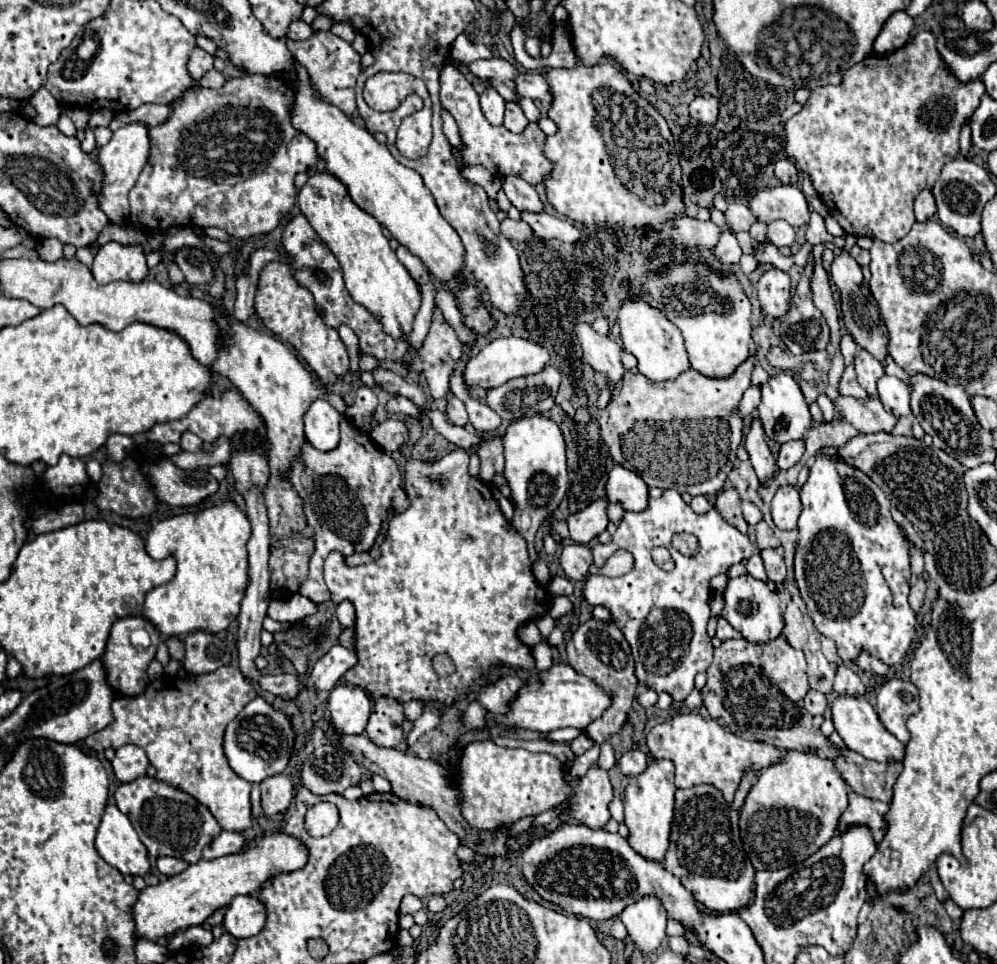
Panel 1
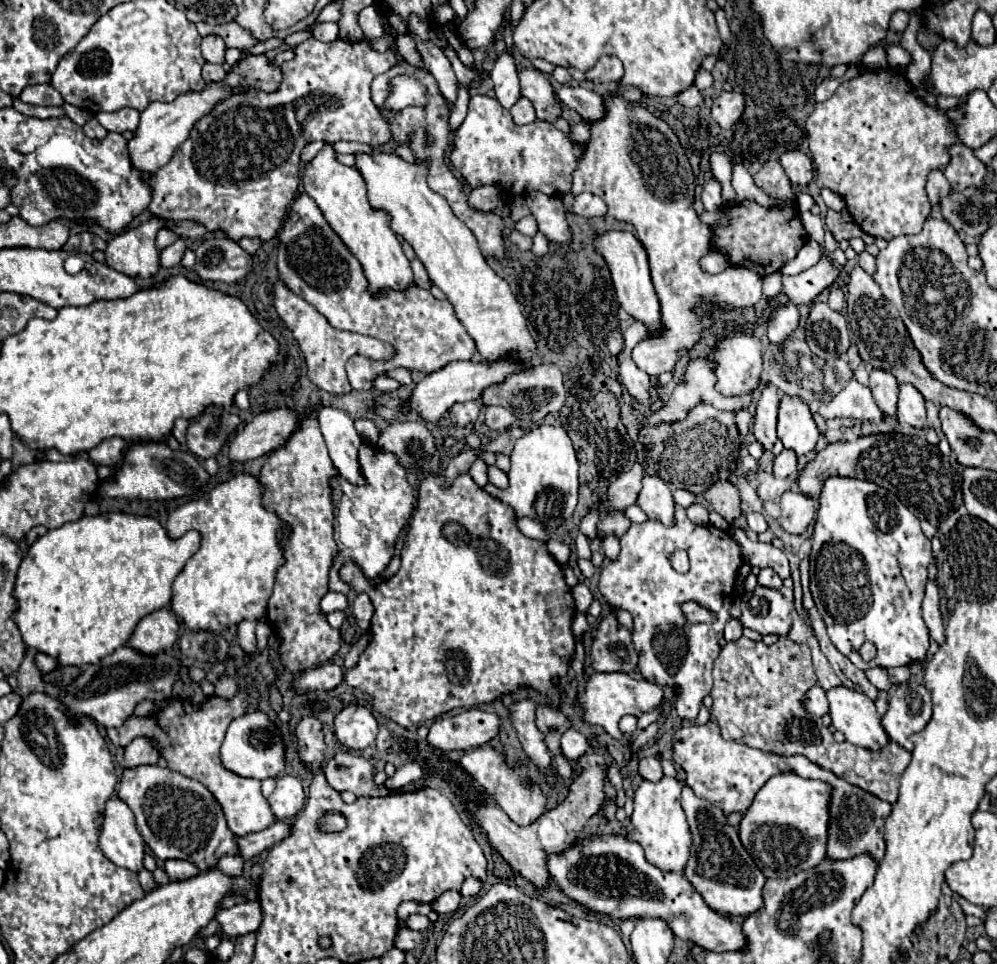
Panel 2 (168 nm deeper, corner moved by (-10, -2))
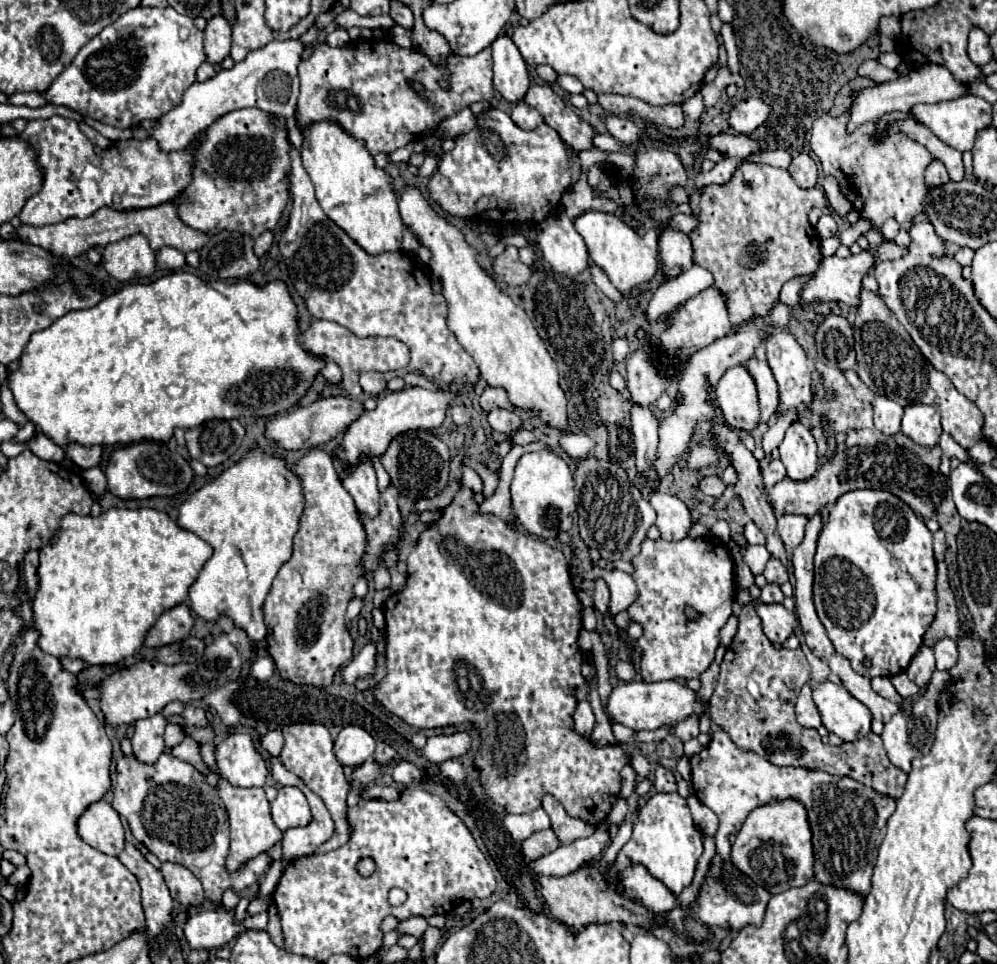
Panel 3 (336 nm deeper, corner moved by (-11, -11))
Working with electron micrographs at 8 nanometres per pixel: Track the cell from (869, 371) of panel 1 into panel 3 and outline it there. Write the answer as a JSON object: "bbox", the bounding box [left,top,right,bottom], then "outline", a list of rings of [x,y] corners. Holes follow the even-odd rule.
{"bbox":[874,397,904,435],"outline":[[[888,397],[874,399],[874,425],[884,435],[896,435],[900,431],[904,409]]]}

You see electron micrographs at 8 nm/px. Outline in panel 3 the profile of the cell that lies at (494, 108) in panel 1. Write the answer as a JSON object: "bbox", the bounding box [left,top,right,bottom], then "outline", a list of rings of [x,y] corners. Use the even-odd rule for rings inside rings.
{"bbox":[492,35,530,103],"outline":[[[500,35],[492,43],[492,57],[496,91],[510,103],[522,101],[530,87],[530,77],[526,61],[514,41],[506,35]]]}

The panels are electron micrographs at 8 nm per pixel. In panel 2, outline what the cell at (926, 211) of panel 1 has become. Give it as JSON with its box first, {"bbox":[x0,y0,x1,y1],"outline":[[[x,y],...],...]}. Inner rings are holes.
{"bbox":[927,170,951,206],"outline":[[[939,170],[931,172],[927,178],[927,196],[929,196],[931,206],[939,206],[941,198],[945,198],[949,194],[951,194],[951,186],[949,186],[947,178],[943,176],[943,172],[939,172]]]}

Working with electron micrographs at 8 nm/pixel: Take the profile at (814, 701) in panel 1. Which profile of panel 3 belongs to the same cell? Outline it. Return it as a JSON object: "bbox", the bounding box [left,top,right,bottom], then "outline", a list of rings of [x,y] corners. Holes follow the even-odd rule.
{"bbox":[796,683,822,729],"outline":[[[806,683],[798,695],[798,701],[796,701],[796,717],[798,717],[798,723],[802,727],[812,727],[812,729],[818,729],[822,725],[822,719],[820,719],[820,713],[816,711],[816,705],[812,703],[812,687]]]}

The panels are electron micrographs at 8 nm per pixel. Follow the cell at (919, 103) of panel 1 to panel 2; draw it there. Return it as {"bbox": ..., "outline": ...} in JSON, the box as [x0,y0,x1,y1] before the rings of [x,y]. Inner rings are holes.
{"bbox":[807,68,959,240],"outline":[[[865,68],[861,74],[857,74],[855,78],[851,80],[845,80],[839,84],[839,88],[835,90],[835,94],[827,100],[827,102],[821,102],[815,106],[815,110],[811,112],[811,116],[807,118],[807,140],[809,140],[809,150],[811,150],[811,156],[813,156],[813,162],[815,162],[815,182],[819,188],[829,188],[833,192],[837,192],[845,204],[847,204],[847,210],[853,218],[853,222],[865,232],[865,234],[871,234],[875,238],[883,238],[883,240],[893,240],[895,236],[901,236],[901,234],[919,234],[923,222],[927,220],[929,212],[931,212],[931,206],[929,206],[929,200],[927,200],[927,194],[925,194],[925,182],[927,182],[927,176],[931,170],[945,170],[949,160],[951,160],[951,154],[949,154],[949,148],[953,144],[959,144],[959,136],[957,136],[957,126],[945,116],[941,114],[939,108],[935,106],[929,106],[925,104],[913,90],[911,82],[907,80],[905,72],[897,70],[897,68]]]}

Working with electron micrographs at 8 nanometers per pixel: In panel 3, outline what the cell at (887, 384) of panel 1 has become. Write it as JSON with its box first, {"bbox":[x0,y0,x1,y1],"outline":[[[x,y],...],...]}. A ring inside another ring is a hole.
{"bbox":[902,405,942,447],"outline":[[[910,405],[904,409],[902,433],[914,443],[934,447],[942,435],[940,415],[930,405]]]}

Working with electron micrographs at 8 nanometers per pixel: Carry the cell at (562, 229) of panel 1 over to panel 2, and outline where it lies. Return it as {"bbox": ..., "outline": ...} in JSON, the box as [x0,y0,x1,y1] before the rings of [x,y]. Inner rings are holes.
{"bbox":[531,232,549,256],"outline":[[[537,232],[537,234],[533,236],[533,248],[531,248],[531,252],[537,254],[537,256],[543,256],[543,254],[547,252],[547,248],[549,248],[549,240],[547,240],[547,236],[541,234],[541,232]]]}

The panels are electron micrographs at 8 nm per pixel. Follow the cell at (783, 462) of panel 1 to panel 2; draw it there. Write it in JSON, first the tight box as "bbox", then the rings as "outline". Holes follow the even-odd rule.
{"bbox":[773,450,797,478],"outline":[[[783,450],[773,464],[775,478],[789,478],[789,474],[797,472],[797,454],[793,450]]]}

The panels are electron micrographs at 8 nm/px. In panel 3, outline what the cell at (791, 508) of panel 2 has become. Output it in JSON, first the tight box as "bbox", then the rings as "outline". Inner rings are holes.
{"bbox":[778,515,806,549],"outline":[[[782,515],[778,517],[778,533],[788,549],[794,549],[804,539],[804,527],[806,527],[804,515]]]}

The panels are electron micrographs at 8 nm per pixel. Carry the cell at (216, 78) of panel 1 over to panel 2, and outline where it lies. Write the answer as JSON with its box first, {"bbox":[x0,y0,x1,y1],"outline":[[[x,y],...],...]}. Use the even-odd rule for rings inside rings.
{"bbox":[203,64,227,82],"outline":[[[205,64],[203,66],[203,78],[205,82],[221,82],[225,78],[227,70],[223,66],[217,66],[217,64]]]}

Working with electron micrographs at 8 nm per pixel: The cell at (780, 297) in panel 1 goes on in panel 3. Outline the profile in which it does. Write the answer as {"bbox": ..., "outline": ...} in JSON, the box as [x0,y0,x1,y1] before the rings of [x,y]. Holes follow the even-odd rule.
{"bbox":[766,331,812,415],"outline":[[[786,331],[766,337],[766,359],[776,377],[778,393],[780,393],[780,403],[778,403],[776,415],[782,415],[790,409],[808,407],[812,401],[812,383],[810,383],[812,381],[812,361],[806,357],[804,349],[796,343],[796,339]]]}

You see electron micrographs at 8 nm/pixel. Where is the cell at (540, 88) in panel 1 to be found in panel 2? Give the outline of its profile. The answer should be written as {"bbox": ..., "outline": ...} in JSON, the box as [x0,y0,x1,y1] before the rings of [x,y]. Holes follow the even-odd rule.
{"bbox":[555,84,603,120],"outline":[[[563,84],[561,88],[555,90],[555,96],[557,100],[571,108],[571,110],[577,110],[583,118],[587,120],[595,120],[595,118],[603,118],[603,100],[601,100],[601,94],[591,88],[585,88],[585,86],[569,86],[569,84]]]}

